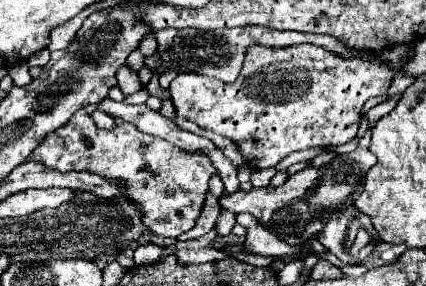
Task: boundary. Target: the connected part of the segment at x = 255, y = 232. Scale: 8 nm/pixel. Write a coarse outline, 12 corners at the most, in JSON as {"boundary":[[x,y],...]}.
{"boundary":[[250,213],[237,214],[247,230],[241,252],[261,256],[297,256],[267,232]]}

